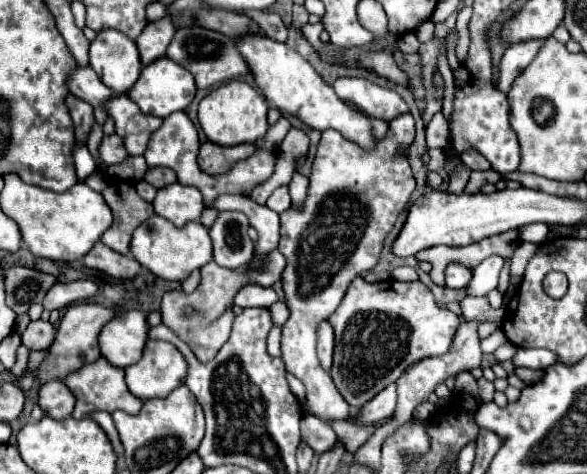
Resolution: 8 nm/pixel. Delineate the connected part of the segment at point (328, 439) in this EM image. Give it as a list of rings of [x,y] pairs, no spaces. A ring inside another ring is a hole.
[[[304,415],[300,423],[301,437],[318,455],[330,450],[338,437],[333,429],[313,415]]]

